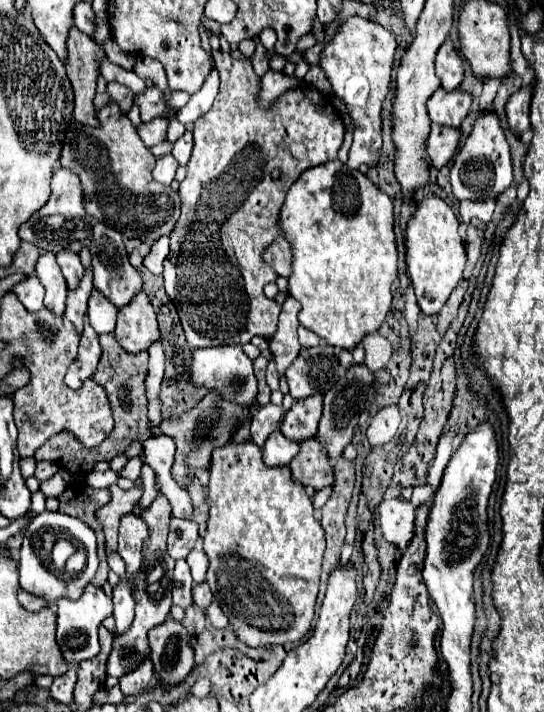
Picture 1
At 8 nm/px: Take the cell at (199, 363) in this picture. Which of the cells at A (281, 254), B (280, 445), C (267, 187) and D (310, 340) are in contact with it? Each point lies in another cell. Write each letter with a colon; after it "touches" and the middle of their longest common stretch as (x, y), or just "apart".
A: apart
B: apart
C: touches (218, 345)
D: apart

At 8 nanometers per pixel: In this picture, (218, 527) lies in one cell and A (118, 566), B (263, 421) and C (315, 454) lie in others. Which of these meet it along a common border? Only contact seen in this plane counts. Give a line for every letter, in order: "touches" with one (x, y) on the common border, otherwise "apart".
A: apart
B: touches (255, 443)
C: touches (294, 478)

